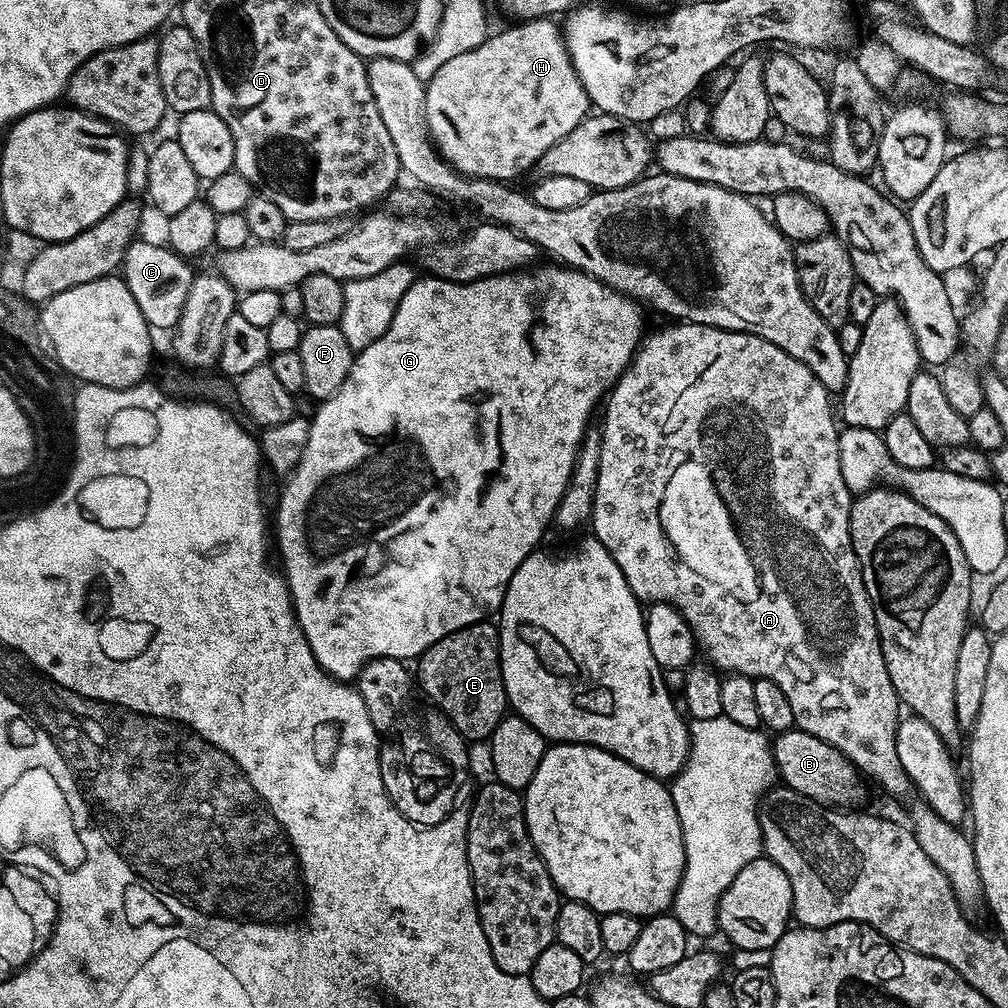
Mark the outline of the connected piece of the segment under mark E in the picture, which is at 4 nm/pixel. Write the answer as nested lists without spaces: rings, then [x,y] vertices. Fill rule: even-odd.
[[[481,622],[479,624],[471,624],[466,626],[462,630],[458,630],[454,634],[450,634],[446,638],[442,638],[438,642],[434,642],[434,646],[430,646],[425,650],[420,657],[418,657],[418,665],[420,664],[420,680],[418,676],[418,684],[424,687],[424,692],[433,700],[435,707],[439,711],[443,712],[448,717],[448,723],[452,724],[456,731],[469,742],[475,742],[475,740],[487,741],[491,737],[492,732],[498,725],[504,720],[506,713],[509,711],[510,705],[508,703],[508,695],[504,689],[504,679],[502,678],[502,670],[500,669],[500,630],[495,623]]]

